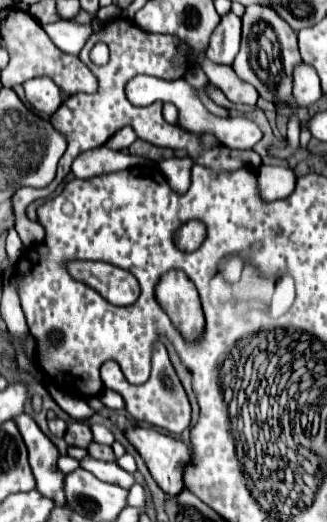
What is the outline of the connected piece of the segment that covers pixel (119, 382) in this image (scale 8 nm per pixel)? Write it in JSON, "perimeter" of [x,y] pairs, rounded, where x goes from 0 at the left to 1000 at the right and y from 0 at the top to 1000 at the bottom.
{"perimeter":[[[498,657],[480,661],[480,676],[468,680],[468,711],[450,734],[437,738],[401,738],[382,718],[370,715],[370,703],[346,692],[327,692],[309,699],[309,726],[315,738],[352,753],[364,753],[382,768],[382,787],[413,803],[413,807],[443,807],[474,818],[492,818],[529,833],[554,833],[566,818],[584,807],[584,776],[572,768],[572,757],[560,749],[554,730],[541,726],[541,715],[523,703],[523,692],[511,684],[511,669]]]}

